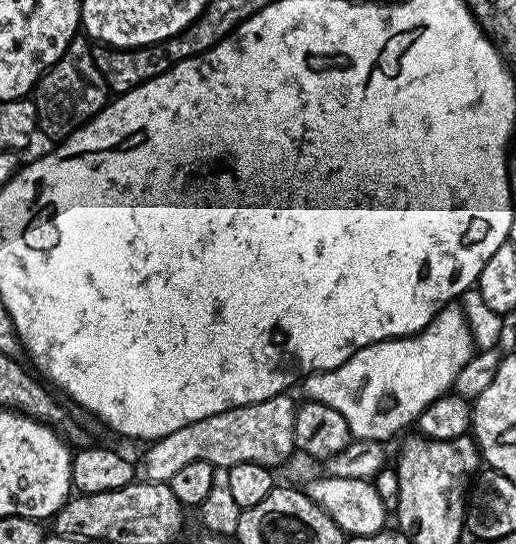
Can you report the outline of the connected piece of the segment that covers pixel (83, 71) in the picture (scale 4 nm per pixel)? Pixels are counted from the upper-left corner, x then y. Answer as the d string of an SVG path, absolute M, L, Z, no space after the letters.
M76 35L69 43L69 47L65 47L65 55L61 55L61 59L57 59L57 63L53 63L51 69L43 72L33 90L33 100L39 116L38 132L44 133L51 143L62 141L75 129L82 127L89 119L96 117L107 106L109 90L105 79L101 79L101 71L97 71L97 63L93 59L93 45L86 36Z

